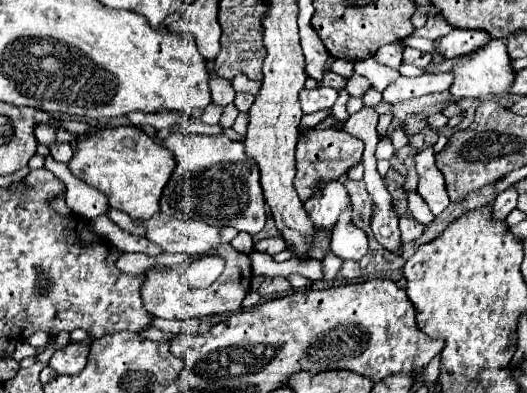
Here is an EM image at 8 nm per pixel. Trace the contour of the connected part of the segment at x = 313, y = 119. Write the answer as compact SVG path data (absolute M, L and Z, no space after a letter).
M323 109L312 114L303 115L299 124L299 131L314 128L317 124L326 119L331 114L331 111L331 109Z

